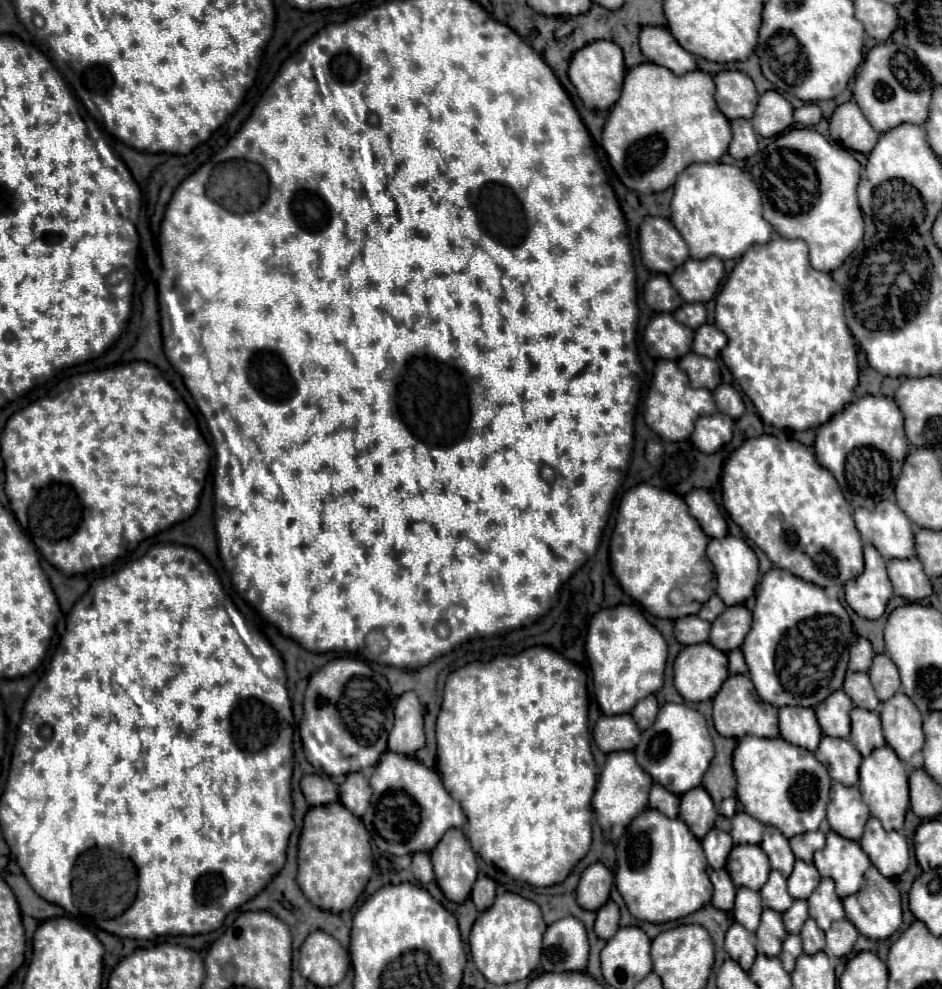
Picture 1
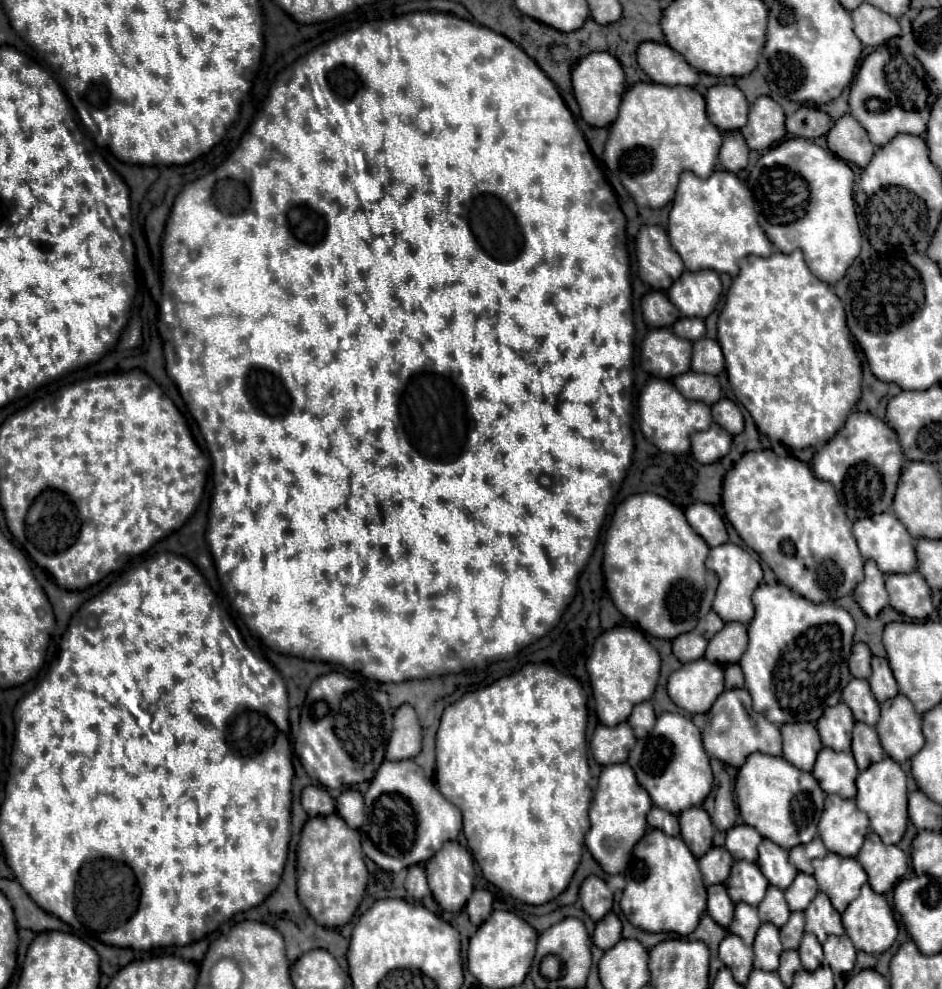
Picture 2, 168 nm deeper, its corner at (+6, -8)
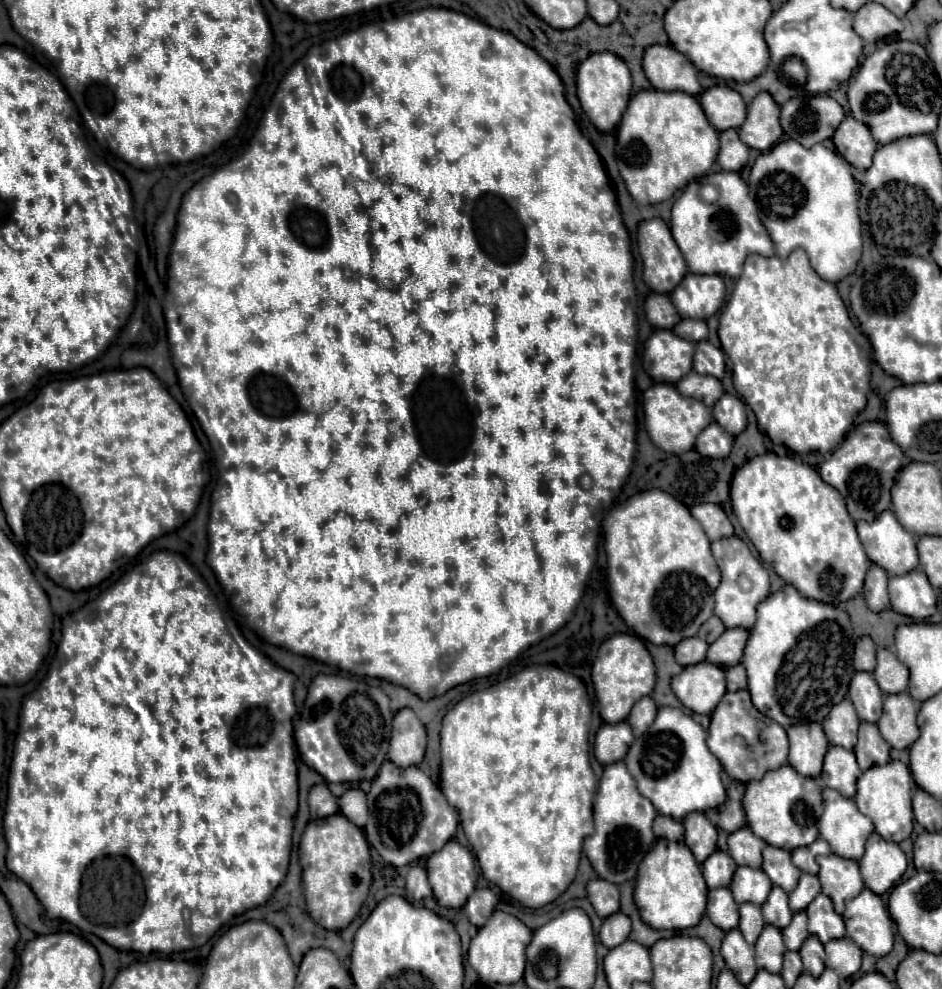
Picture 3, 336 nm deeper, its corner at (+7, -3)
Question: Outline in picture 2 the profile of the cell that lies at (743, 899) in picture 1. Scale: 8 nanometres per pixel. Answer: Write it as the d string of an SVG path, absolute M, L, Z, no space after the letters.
M736 904L736 912L734 912L734 920L728 926L728 930L736 936L740 936L744 940L744 944L752 946L756 930L760 928L760 918L756 912L756 906L750 904Z

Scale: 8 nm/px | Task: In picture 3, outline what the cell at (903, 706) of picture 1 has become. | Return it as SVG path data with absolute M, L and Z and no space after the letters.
M907 691L887 695L883 715L877 723L881 737L893 749L907 749L919 737L919 727L915 723L917 703Z

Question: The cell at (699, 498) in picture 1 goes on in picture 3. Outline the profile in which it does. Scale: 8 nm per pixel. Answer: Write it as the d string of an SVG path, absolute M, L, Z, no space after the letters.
M701 503L701 505L695 505L691 509L691 515L703 525L707 537L711 541L715 539L721 539L721 537L729 537L733 535L733 525L731 521L727 519L725 511L715 505L715 503Z

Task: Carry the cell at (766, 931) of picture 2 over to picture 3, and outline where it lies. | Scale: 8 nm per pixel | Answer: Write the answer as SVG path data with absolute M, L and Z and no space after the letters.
M767 925L763 929L763 935L759 935L759 939L755 943L755 953L757 953L757 965L761 969L779 973L783 967L783 955L785 955L781 929Z

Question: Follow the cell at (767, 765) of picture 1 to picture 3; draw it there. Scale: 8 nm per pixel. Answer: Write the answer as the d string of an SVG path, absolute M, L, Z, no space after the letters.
M789 765L779 767L775 771L767 771L767 775L761 781L747 783L743 809L747 813L747 823L751 831L765 843L771 843L773 847L793 851L795 847L811 845L819 837L817 821L823 813L821 789L815 779L799 775Z

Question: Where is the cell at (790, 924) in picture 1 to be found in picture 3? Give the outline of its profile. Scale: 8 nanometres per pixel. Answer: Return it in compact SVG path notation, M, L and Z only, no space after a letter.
M799 911L793 915L793 921L789 923L789 927L783 929L783 941L785 941L787 951L799 951L799 947L803 945L807 937L809 937L807 915L805 911Z

